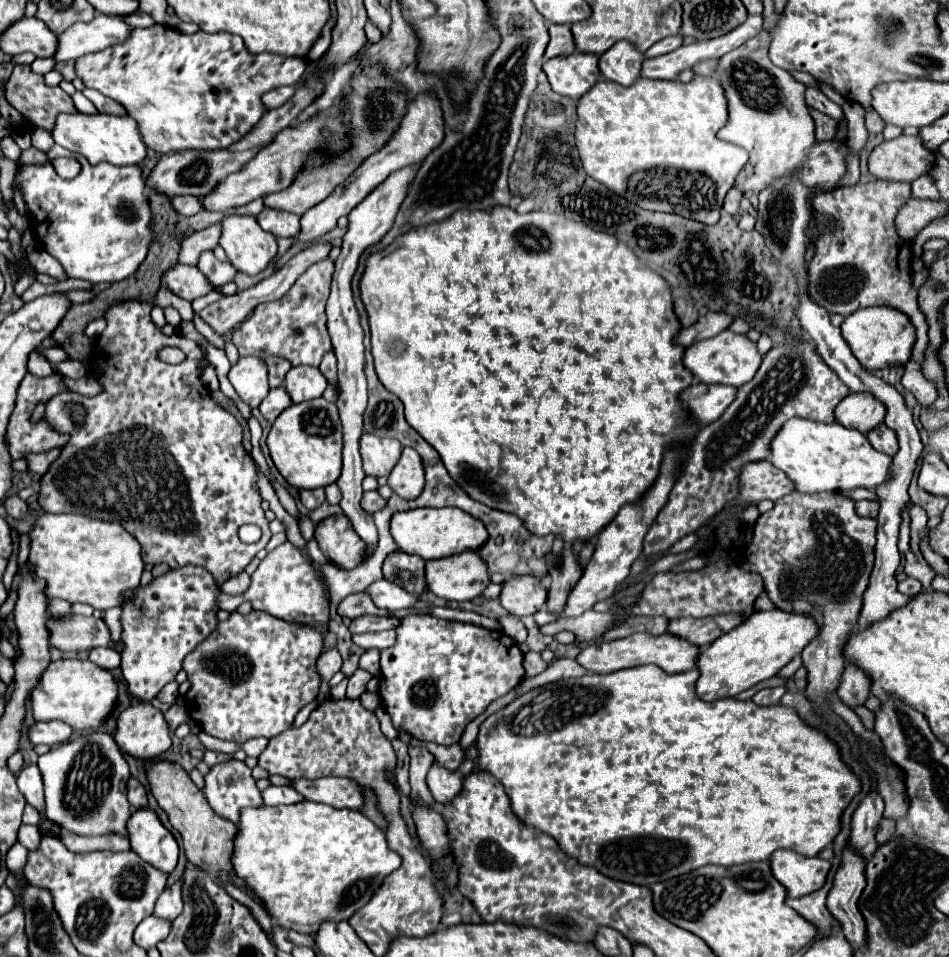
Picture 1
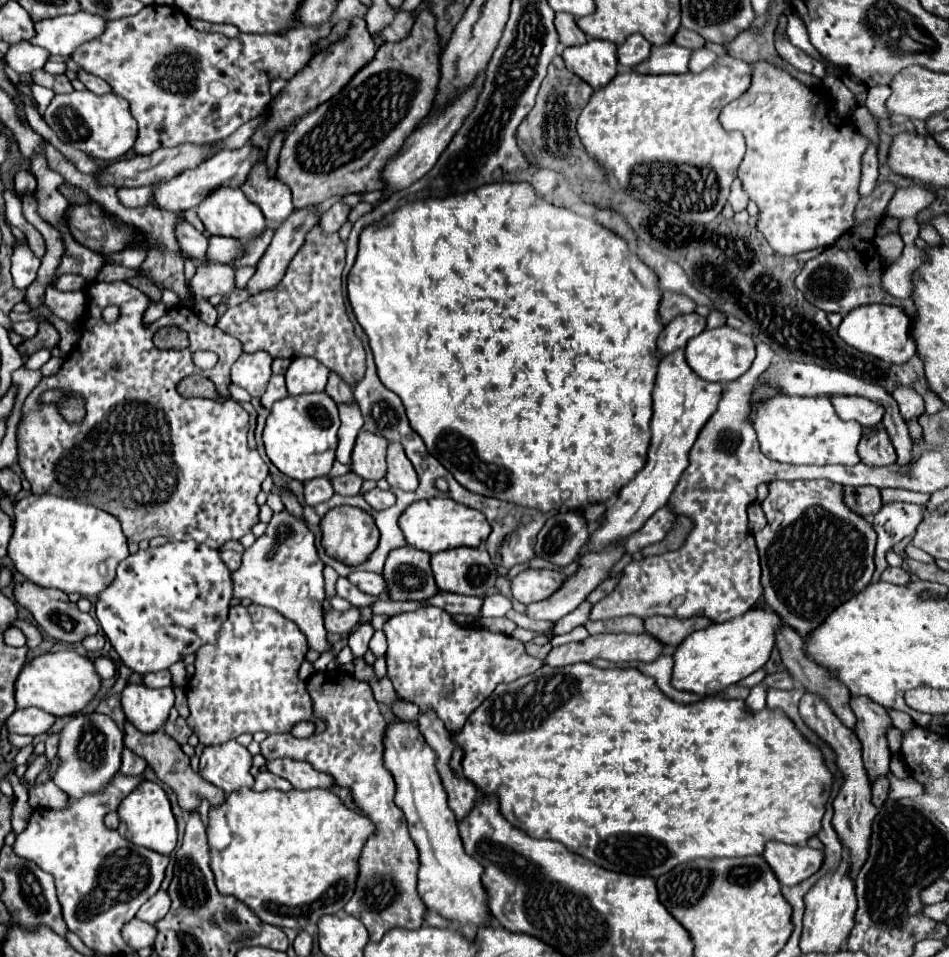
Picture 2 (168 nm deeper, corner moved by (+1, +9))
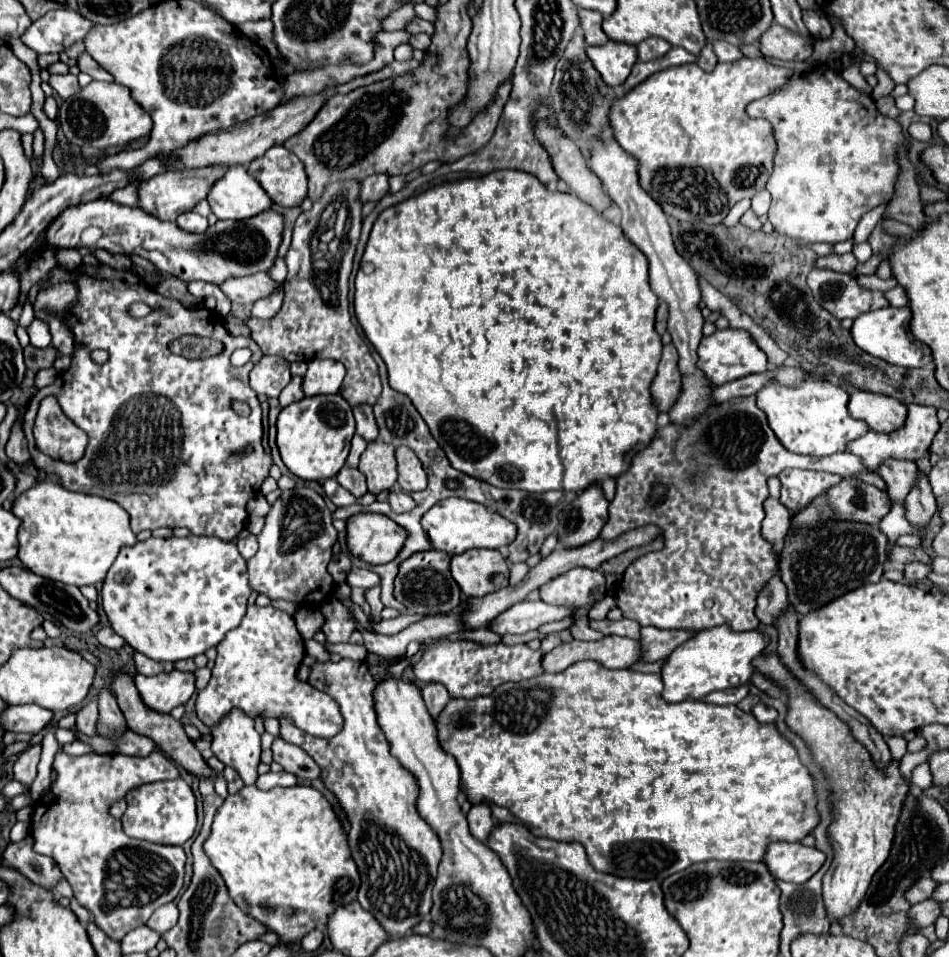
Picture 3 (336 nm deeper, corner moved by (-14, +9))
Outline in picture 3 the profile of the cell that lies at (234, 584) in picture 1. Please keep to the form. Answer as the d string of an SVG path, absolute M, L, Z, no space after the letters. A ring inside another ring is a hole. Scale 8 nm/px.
M247 535L243 539L237 541L237 547L239 547L239 553L245 557L245 559L251 559L257 551L257 537L255 535Z

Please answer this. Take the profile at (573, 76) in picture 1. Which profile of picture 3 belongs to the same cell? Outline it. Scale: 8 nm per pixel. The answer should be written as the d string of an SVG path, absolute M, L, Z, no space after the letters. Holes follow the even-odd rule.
M609 41L599 47L587 47L587 57L593 61L595 69L601 73L603 81L609 83L609 87L619 87L637 63L637 47Z

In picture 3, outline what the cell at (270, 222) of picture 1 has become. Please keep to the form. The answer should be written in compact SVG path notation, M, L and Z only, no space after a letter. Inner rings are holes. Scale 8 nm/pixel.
M275 145L265 155L249 163L249 173L267 195L281 207L295 207L307 197L307 177L303 163L283 145Z

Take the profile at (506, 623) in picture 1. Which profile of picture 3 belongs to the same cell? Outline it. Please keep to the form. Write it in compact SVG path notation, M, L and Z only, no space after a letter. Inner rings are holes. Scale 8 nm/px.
M583 607L583 611L577 611L575 625L571 627L571 633L573 633L573 637L579 639L579 641L593 641L593 639L599 641L599 639L603 639L605 635L599 633L599 631L593 631L593 629L589 627L589 623L587 623L587 611L589 611L589 607Z

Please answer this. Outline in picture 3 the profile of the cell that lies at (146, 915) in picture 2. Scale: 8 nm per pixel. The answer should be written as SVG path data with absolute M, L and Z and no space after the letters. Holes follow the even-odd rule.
M167 903L167 905L159 907L159 911L155 911L151 915L151 919L147 921L147 927L151 927L153 931L163 935L165 931L169 931L177 923L177 917L179 917L177 905L175 903Z

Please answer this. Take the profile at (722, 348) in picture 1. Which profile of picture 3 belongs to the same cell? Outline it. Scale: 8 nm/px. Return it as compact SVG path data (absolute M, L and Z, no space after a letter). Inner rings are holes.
M723 329L715 331L709 337L703 337L697 349L697 367L703 371L707 381L717 387L727 381L751 375L751 373L765 373L767 371L767 357L765 353L757 347L757 343L745 333L737 329Z

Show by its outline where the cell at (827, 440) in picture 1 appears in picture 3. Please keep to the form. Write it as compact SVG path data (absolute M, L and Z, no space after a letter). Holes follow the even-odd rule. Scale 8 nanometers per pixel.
M807 375L803 383L789 387L781 383L767 383L757 393L757 407L767 415L769 427L777 435L777 439L793 453L799 455L817 455L825 457L837 451L843 451L849 439L857 439L859 435L867 433L867 423L853 419L847 411L849 393L833 385L827 379L815 379L813 375Z

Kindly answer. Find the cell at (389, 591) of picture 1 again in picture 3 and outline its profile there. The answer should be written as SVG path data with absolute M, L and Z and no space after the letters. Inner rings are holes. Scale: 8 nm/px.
M351 567L347 573L347 585L349 587L361 587L361 589L369 589L379 585L381 579L377 573L369 571L369 569L359 569L359 567Z

